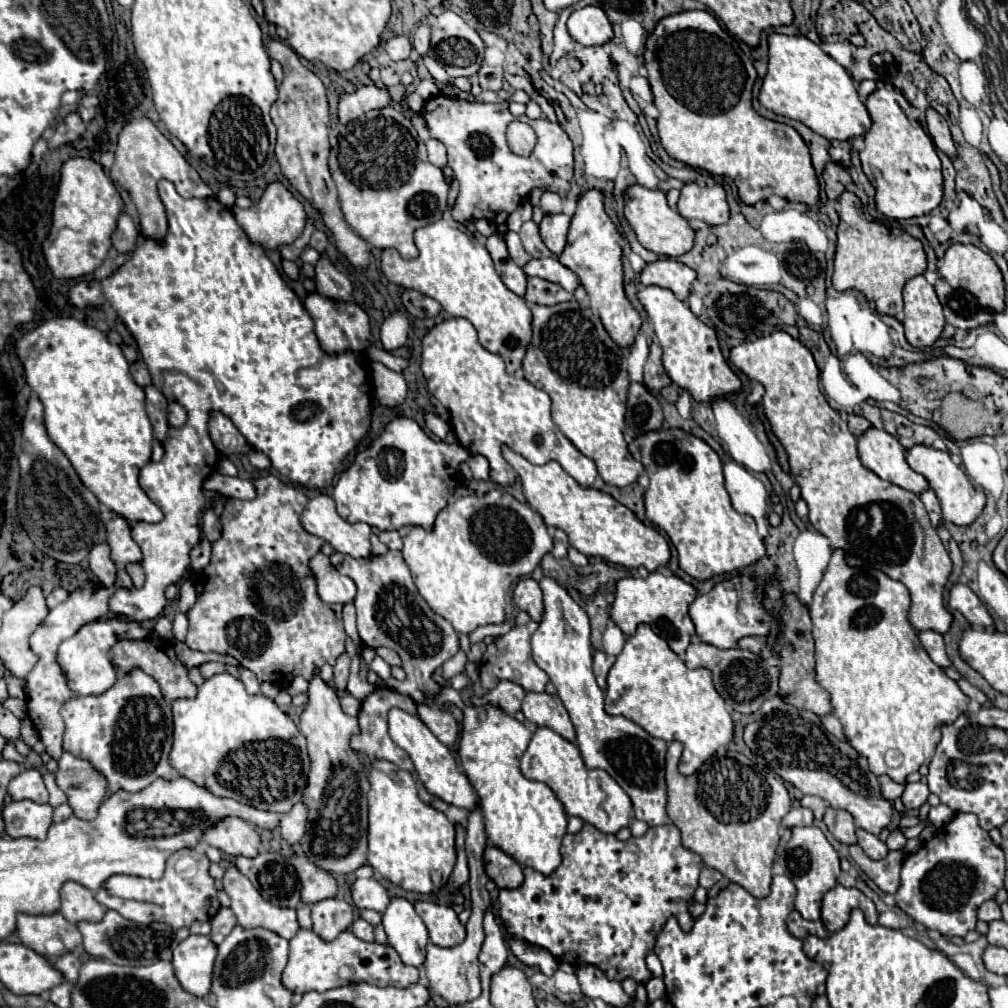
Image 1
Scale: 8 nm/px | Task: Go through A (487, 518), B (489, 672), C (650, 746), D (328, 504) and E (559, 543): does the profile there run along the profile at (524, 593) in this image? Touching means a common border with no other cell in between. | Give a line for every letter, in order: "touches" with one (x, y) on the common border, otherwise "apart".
A: touches (516, 583)
B: touches (528, 615)
C: touches (542, 602)
D: apart
E: apart

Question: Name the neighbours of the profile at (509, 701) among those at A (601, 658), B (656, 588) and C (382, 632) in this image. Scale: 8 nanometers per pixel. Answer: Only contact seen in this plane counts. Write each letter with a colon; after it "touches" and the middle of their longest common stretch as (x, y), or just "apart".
A: apart
B: apart
C: apart

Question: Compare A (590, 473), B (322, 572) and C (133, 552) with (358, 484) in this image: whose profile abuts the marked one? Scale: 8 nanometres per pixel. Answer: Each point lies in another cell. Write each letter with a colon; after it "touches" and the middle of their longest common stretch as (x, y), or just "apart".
A: touches (464, 447)
B: apart
C: apart

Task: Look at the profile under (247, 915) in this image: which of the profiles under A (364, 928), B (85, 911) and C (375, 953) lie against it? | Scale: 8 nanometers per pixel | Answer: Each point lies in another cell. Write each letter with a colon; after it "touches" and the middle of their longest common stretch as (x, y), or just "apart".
A: apart
B: apart
C: touches (293, 934)

